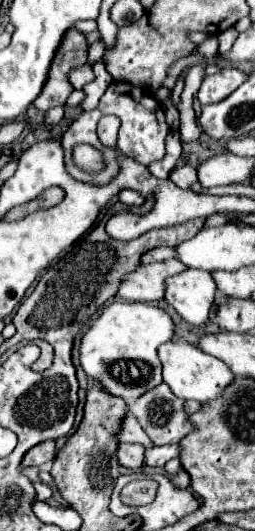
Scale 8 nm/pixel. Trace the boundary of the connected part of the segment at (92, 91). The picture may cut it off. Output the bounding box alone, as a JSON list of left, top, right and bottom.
[79,59,113,111]

